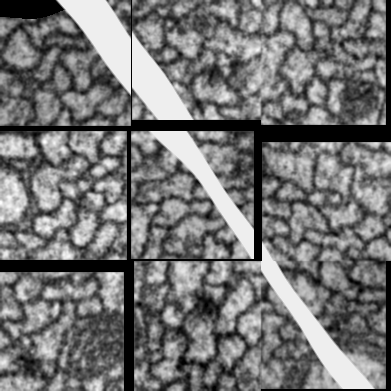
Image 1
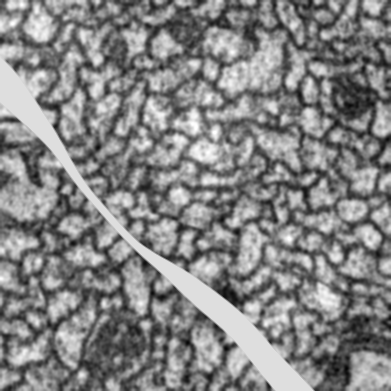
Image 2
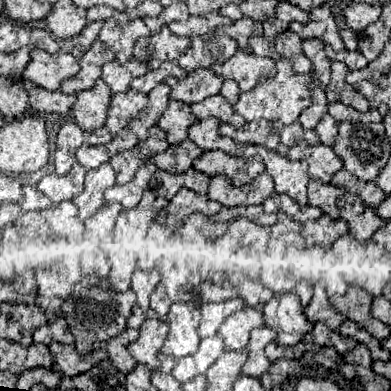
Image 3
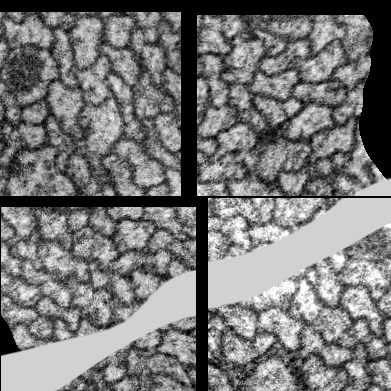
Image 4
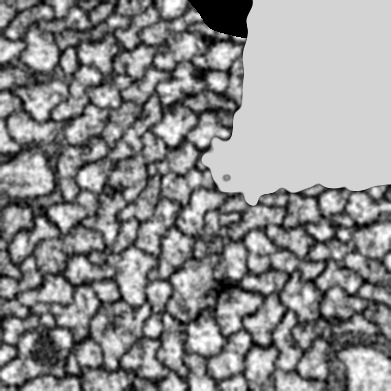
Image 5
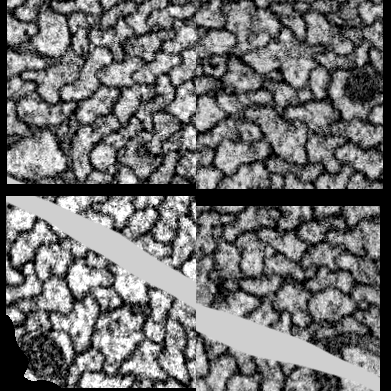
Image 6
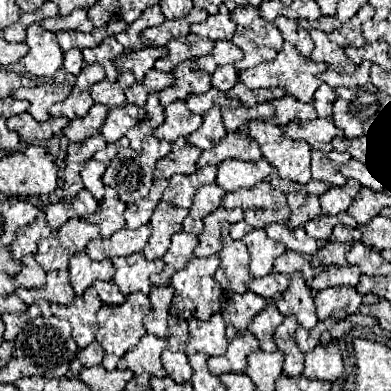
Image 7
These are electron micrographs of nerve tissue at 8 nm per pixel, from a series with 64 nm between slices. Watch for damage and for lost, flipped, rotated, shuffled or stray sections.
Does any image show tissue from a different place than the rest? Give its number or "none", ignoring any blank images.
none

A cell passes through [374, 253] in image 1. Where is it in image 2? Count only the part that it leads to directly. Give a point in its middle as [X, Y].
[366, 234]

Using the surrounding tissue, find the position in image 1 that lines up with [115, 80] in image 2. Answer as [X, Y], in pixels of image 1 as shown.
[107, 100]

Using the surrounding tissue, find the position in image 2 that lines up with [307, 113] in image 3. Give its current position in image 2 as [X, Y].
[290, 75]

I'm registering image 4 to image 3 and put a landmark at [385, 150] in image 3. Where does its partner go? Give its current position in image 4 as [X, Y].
[19, 55]

